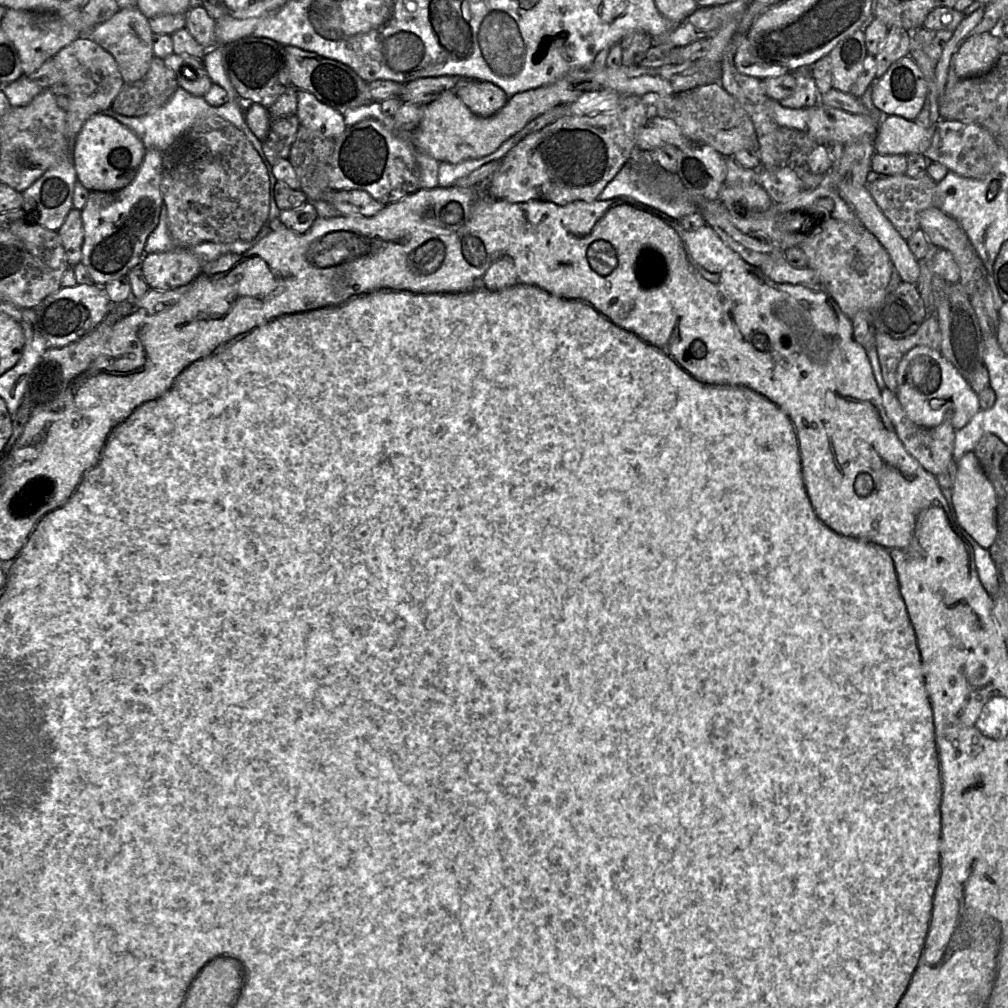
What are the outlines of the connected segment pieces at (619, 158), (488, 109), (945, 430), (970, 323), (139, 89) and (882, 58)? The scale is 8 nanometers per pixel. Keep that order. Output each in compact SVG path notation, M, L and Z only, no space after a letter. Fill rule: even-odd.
M637 95L623 96L613 109L594 115L564 115L528 134L507 152L491 178L489 193L496 199L517 203L547 201L564 206L574 201L593 202L628 161L638 133L651 117L650 102Z
M461 80L455 88L455 93L467 108L479 117L494 115L509 98L498 86L478 80Z
M887 387L881 391L881 397L887 416L893 423L897 435L907 452L913 456L924 469L934 476L942 473L953 458L956 430L950 424L940 424L931 428L917 425L904 411L896 393L892 392Z
M930 245L930 249L925 257L918 260L920 275L916 286L923 301L927 316L935 317L938 322L941 333L940 352L949 362L953 364L965 380L971 380L975 371L983 365L983 337L981 329L968 295L960 283L949 283L933 272L934 249L942 248L935 248Z
M154 56L142 78L124 83L111 109L128 117L143 116L166 104L177 87L176 73L166 66L163 59Z
M891 27L876 59L876 79L899 59L909 55L909 33L901 27Z

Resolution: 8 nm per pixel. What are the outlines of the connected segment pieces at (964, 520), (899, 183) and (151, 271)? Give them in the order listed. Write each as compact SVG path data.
M974 451L967 452L958 462L952 488L952 503L960 527L981 547L989 549L997 537L997 496Z
M927 173L918 178L910 178L906 174L878 176L873 181L868 182L865 187L882 214L904 240L910 238L919 229L919 213L937 205L937 183Z
M188 249L145 253L141 261L150 288L171 290L190 283L201 271L203 262Z

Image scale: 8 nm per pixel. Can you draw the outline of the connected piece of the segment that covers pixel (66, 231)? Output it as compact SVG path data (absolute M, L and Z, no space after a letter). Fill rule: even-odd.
M73 207L57 232L61 238L70 267L75 266L81 262L84 241L81 210Z

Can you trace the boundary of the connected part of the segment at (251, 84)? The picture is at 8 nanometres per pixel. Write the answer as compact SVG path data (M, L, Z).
M245 36L222 44L223 64L242 101L269 108L289 87L291 80L284 46L265 37Z

